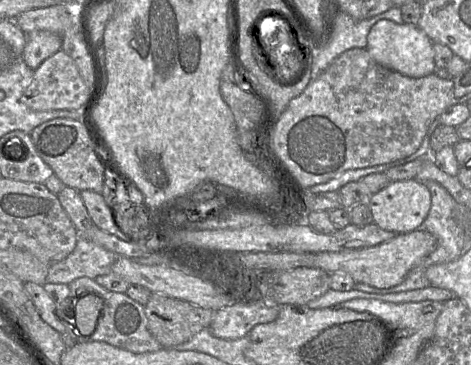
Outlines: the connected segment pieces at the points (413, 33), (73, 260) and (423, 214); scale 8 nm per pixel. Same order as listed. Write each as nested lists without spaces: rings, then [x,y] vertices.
[[[380,20],[368,33],[366,49],[375,62],[408,77],[420,78],[436,70],[433,43],[417,25]]]
[[[79,234],[74,250],[63,260],[50,264],[45,282],[69,284],[84,276],[95,279],[110,273],[118,257]]]
[[[416,179],[390,181],[385,188],[371,195],[367,202],[373,216],[372,223],[397,235],[422,227],[431,207],[431,194],[425,184]]]

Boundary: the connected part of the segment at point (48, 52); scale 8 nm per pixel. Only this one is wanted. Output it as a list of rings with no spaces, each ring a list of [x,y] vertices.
[[[41,30],[27,33],[23,51],[24,61],[35,71],[47,58],[62,49],[61,35]]]

